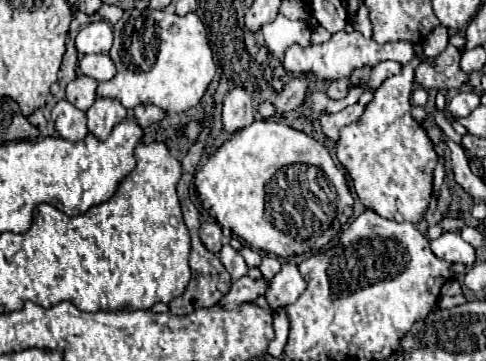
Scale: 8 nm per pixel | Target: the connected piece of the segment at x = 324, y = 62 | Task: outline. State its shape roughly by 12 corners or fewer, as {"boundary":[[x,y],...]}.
{"boundary":[[337,32],[317,46],[289,46],[283,66],[317,80],[349,78],[383,60],[407,64],[411,42],[377,44]]}

